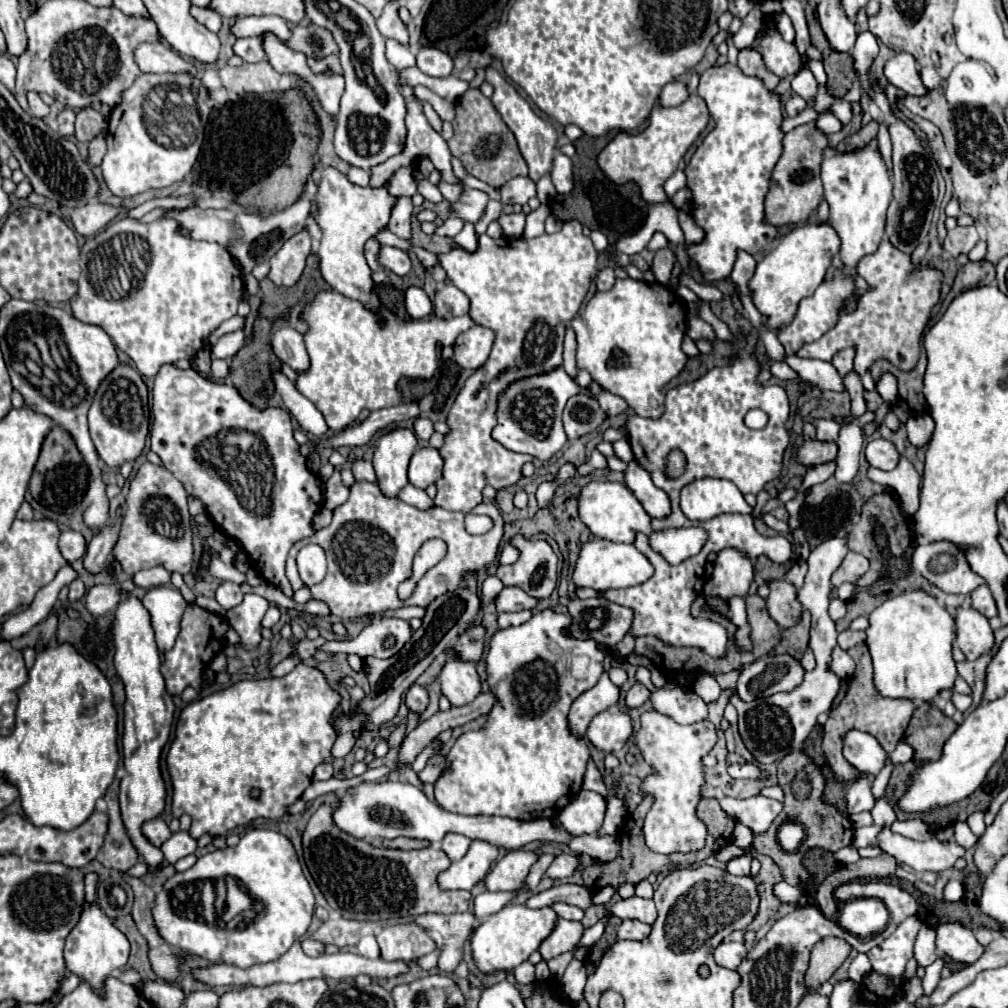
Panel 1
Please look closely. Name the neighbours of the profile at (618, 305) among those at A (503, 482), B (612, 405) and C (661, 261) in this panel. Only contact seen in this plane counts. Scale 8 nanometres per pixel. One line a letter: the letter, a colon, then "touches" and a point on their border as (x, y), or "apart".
A: touches (580, 310)
B: touches (617, 395)
C: touches (661, 283)

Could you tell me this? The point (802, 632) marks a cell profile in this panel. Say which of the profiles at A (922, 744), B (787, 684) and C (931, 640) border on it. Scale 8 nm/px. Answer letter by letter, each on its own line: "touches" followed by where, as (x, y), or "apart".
A: apart
B: touches (789, 655)
C: apart

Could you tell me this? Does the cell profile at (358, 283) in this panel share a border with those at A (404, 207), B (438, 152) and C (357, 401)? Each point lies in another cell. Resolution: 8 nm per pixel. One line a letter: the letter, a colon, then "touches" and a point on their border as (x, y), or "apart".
A: touches (390, 212)
B: touches (380, 185)
C: touches (357, 300)

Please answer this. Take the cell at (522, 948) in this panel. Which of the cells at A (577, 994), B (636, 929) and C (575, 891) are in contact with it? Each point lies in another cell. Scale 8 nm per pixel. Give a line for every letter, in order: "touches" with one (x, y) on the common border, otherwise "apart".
A: apart
B: apart
C: touches (535, 908)

